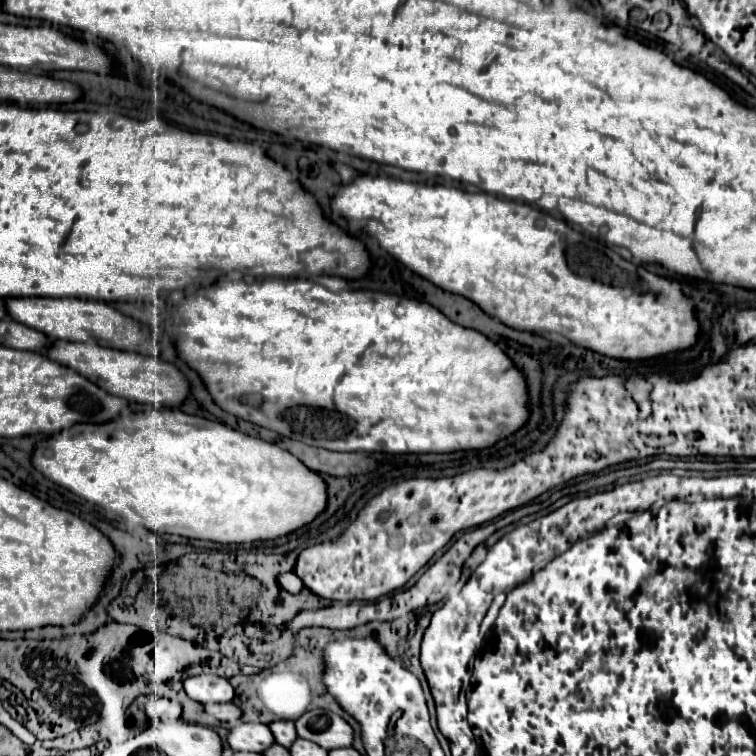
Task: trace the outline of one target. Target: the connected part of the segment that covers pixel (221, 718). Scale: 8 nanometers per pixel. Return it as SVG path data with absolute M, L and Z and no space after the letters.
M233 698L226 703L209 702L202 705L205 711L214 716L219 722L230 722L230 724L240 722L240 706L234 704Z

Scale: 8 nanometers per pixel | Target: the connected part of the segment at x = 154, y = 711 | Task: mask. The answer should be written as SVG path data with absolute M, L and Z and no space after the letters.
M167 699L150 700L145 705L145 714L149 724L154 722L167 724L168 721L174 722L181 718L182 707L178 702Z

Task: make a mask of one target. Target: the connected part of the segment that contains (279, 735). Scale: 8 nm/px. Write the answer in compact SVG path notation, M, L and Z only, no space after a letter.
M292 720L272 722L272 724L270 724L270 730L272 730L276 742L282 744L282 746L286 746L286 748L290 748L292 742L298 738L298 734L296 734L296 726L294 726Z

